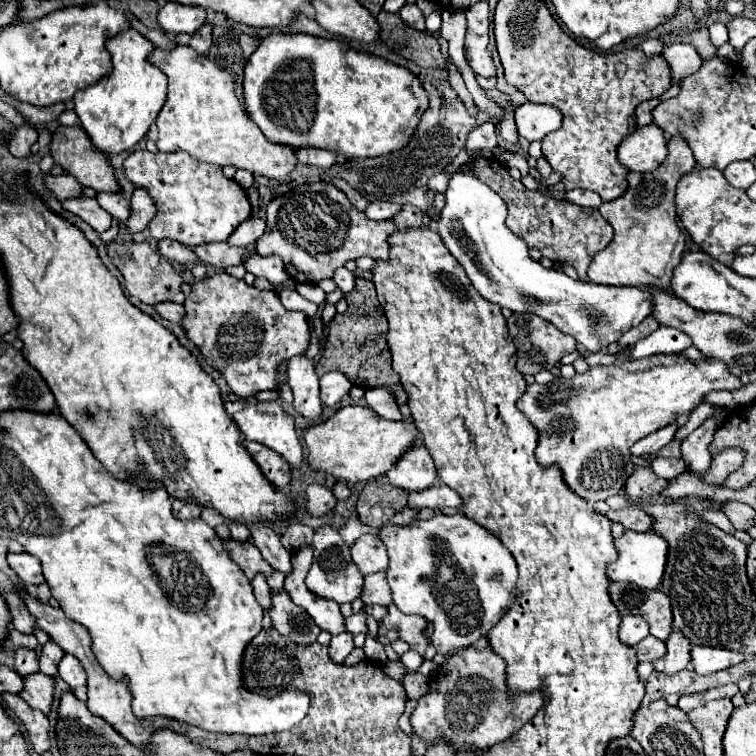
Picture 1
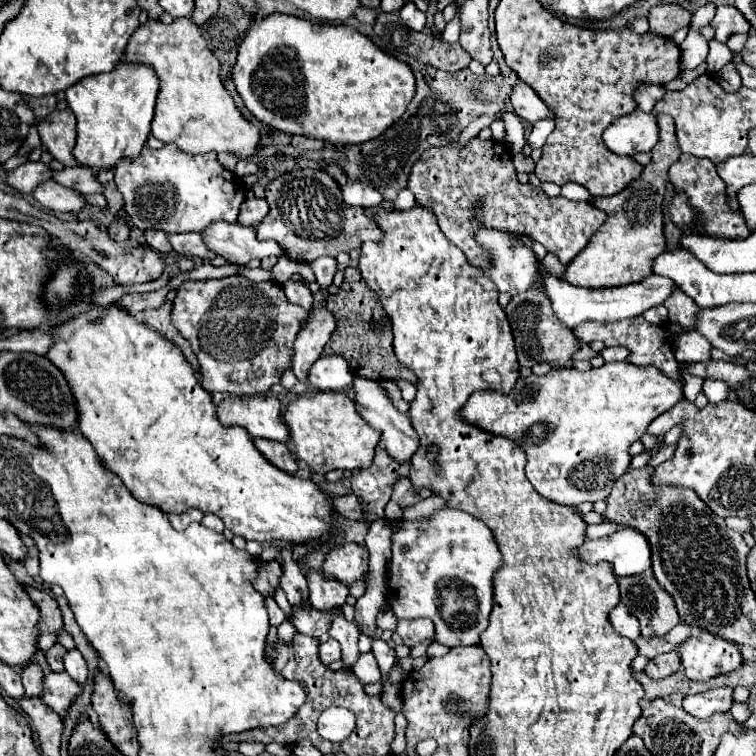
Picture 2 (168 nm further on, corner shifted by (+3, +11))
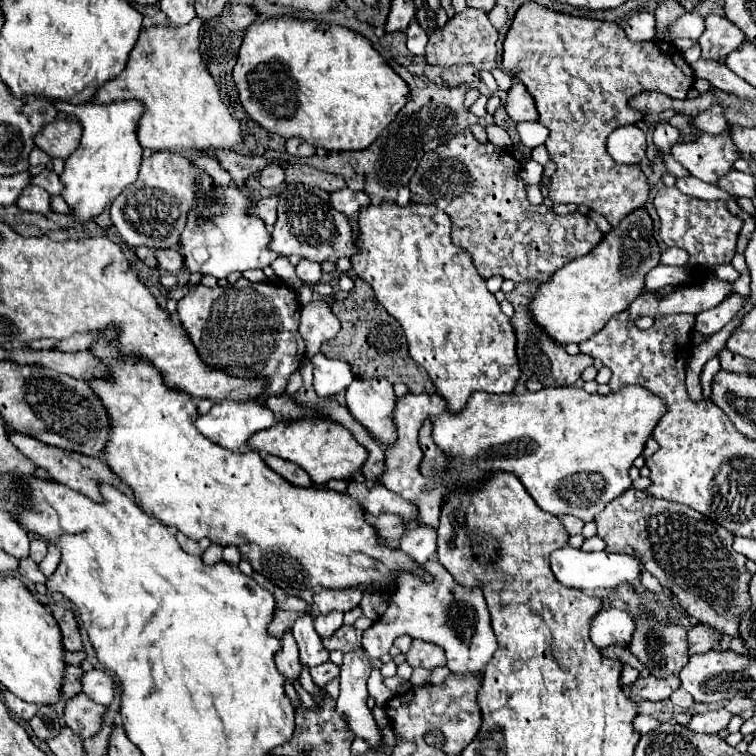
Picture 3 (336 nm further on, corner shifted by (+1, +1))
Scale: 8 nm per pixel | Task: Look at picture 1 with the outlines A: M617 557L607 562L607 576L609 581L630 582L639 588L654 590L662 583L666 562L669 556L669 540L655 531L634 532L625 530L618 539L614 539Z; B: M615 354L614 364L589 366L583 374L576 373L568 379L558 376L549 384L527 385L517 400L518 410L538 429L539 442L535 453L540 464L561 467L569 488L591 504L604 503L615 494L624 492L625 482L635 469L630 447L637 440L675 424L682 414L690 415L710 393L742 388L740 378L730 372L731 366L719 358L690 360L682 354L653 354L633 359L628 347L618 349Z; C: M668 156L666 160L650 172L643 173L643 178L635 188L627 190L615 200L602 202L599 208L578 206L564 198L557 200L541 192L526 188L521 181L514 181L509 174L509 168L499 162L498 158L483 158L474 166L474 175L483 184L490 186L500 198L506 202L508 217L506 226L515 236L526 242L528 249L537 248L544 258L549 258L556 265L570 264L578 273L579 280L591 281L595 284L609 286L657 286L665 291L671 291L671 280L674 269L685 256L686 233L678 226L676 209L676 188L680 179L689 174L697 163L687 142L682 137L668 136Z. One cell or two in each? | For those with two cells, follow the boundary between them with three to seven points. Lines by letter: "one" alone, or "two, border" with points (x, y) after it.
A: one
B: one
C: two, border (598, 208), (599, 214), (612, 228), (612, 238), (589, 263), (586, 270), (589, 280)

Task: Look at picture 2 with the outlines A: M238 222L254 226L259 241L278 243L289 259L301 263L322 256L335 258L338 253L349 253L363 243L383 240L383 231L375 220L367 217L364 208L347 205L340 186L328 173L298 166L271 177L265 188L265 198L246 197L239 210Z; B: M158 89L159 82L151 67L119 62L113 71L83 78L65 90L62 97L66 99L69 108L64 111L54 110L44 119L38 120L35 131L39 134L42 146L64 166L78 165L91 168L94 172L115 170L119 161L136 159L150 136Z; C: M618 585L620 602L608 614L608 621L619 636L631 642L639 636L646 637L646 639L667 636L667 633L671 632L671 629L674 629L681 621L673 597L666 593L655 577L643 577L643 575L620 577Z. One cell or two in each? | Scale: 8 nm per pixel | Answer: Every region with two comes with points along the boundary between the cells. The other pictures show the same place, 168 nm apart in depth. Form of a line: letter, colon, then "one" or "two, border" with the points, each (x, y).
A: two, border (265, 197), (269, 210), (257, 227)
B: two, border (69, 107), (75, 118), (76, 130), (71, 155), (77, 164)
C: two, border (620, 602), (638, 621), (640, 635)

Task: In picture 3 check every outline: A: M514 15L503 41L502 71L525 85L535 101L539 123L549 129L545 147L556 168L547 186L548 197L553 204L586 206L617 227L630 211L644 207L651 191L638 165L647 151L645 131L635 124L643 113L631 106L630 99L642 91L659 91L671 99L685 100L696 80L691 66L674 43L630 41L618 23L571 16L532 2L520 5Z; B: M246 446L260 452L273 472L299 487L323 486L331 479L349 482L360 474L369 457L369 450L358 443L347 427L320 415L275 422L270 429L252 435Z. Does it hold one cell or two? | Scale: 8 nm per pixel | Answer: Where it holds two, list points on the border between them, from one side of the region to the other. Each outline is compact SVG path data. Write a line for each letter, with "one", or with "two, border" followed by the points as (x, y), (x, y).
A: two, border (634, 124), (619, 126), (606, 139), (605, 151), (616, 162), (637, 164)
B: two, border (261, 453), (272, 454), (295, 462), (308, 474), (312, 483)

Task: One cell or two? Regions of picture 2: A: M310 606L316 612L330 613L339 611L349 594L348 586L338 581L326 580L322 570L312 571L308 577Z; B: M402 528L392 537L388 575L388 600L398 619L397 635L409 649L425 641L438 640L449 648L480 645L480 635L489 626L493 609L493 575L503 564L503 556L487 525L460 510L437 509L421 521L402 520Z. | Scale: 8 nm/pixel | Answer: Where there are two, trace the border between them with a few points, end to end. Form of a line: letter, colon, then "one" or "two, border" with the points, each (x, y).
A: one
B: two, border (398, 620), (425, 617), (433, 625), (436, 639)

